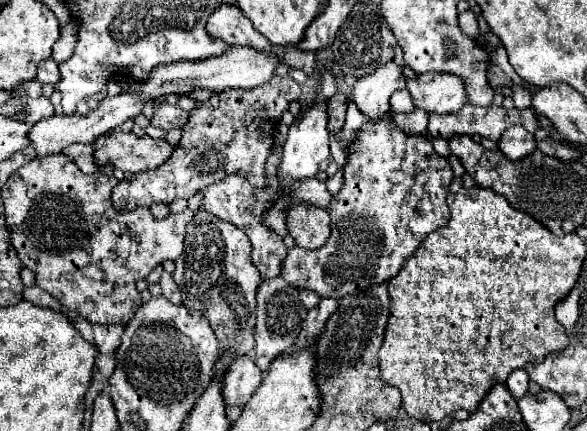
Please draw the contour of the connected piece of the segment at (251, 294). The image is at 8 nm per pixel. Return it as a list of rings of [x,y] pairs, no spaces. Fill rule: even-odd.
[[[196,212],[196,220],[188,224],[184,254],[176,260],[174,280],[182,292],[182,304],[198,310],[210,322],[222,350],[232,350],[234,356],[244,356],[254,350],[256,330],[256,290],[260,274],[250,260],[252,246],[244,232],[222,222],[210,212]]]

